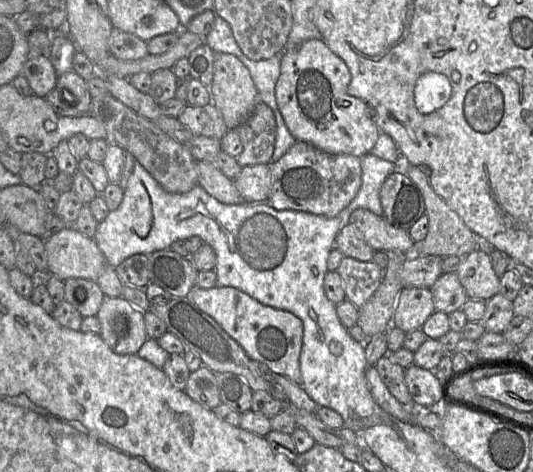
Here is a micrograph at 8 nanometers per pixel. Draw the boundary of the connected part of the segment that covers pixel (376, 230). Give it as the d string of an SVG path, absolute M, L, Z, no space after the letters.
M358 208L351 213L349 223L375 251L398 251L406 256L414 251L415 242L408 230L393 226L383 215Z

